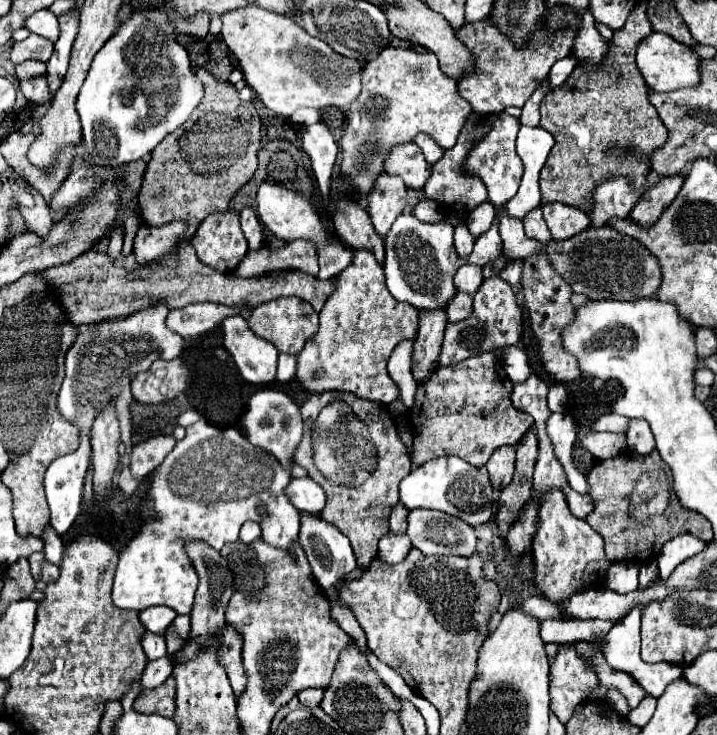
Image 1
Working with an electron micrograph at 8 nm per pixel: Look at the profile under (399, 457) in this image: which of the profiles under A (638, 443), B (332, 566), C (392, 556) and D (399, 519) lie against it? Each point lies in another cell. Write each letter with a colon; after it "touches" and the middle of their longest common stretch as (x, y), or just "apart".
A: apart
B: touches (343, 534)
C: touches (379, 541)
D: touches (389, 515)

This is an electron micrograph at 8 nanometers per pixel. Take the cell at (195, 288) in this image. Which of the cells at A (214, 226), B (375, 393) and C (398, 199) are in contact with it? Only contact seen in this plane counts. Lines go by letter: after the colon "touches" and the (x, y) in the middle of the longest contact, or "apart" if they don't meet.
A: touches (204, 262)
B: touches (329, 295)
C: apart

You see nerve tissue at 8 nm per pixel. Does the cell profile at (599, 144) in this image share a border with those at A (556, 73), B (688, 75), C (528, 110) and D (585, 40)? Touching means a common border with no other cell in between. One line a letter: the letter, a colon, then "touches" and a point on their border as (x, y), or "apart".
A: touches (566, 80)
B: touches (637, 63)
C: touches (538, 109)
D: touches (601, 63)

